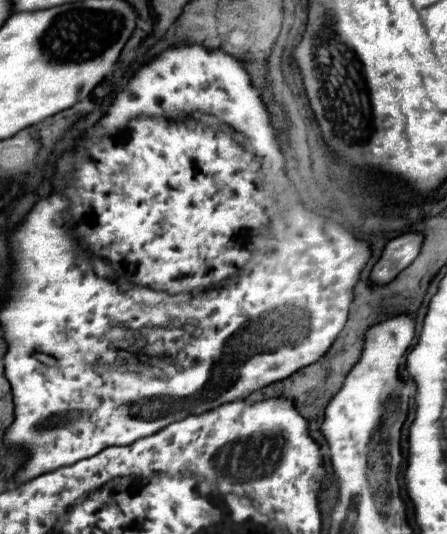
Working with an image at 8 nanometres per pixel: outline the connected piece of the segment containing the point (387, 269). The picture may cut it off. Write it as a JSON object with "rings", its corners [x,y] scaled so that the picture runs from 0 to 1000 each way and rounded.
{"rings":[[[908,434],[908,438],[877,446],[859,461],[850,487],[832,502],[828,532],[859,536],[877,528],[908,498],[926,491],[926,483],[940,472],[940,457],[944,457],[944,438],[935,434]]]}

